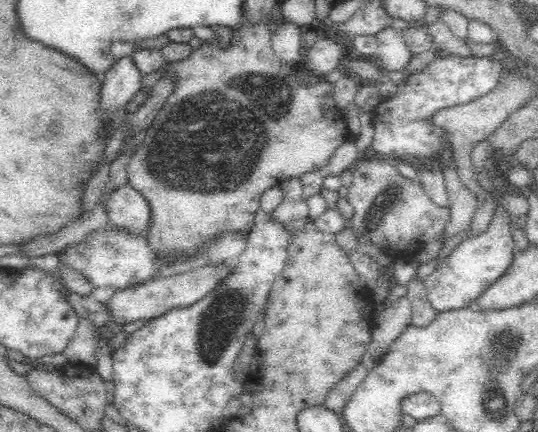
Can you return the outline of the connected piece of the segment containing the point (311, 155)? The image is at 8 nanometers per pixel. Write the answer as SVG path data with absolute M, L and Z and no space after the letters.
M268 24L254 26L243 25L239 29L238 34L234 35L232 46L224 50L218 45L218 41L206 42L198 51L194 51L192 56L180 63L171 63L166 66L167 71L176 71L180 82L176 86L176 90L172 92L172 96L168 98L166 104L159 110L156 118L150 123L150 127L146 129L146 136L142 145L134 152L134 156L130 158L127 165L129 184L132 185L150 201L152 205L152 232L147 236L147 247L151 252L151 260L153 261L154 278L172 275L178 264L194 264L201 263L204 252L208 248L212 248L214 244L218 244L220 240L228 235L236 235L245 237L254 226L256 214L261 211L261 196L270 190L270 188L278 187L283 180L290 177L301 176L305 172L320 170L329 163L332 155L344 144L355 144L359 134L354 134L348 129L344 118L342 117L342 108L338 106L338 102L334 100L334 85L328 82L325 77L314 76L304 71L299 66L288 67L282 63L274 55L270 42L271 27Z

